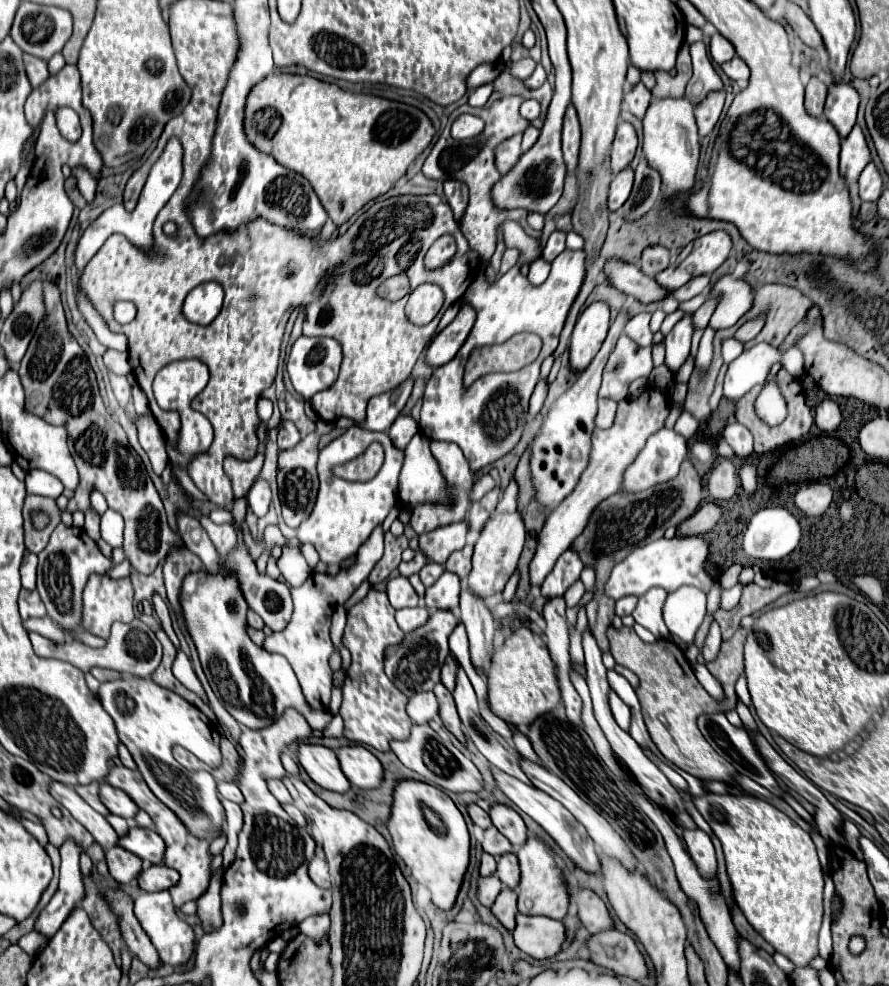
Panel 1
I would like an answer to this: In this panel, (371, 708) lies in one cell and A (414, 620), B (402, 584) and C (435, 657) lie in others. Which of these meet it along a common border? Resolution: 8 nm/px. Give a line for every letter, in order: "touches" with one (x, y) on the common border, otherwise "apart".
A: touches (396, 623)
B: touches (389, 601)
C: touches (387, 675)

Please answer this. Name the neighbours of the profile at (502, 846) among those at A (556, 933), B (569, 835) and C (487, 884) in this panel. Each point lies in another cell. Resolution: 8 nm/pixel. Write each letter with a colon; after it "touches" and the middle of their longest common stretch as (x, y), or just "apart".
A: apart
B: apart
C: apart

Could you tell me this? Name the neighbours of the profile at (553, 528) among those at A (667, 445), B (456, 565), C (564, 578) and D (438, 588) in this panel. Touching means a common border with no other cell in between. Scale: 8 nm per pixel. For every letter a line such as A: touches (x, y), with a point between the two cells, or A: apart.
A: touches (636, 456)
B: apart
C: touches (553, 567)
D: apart

